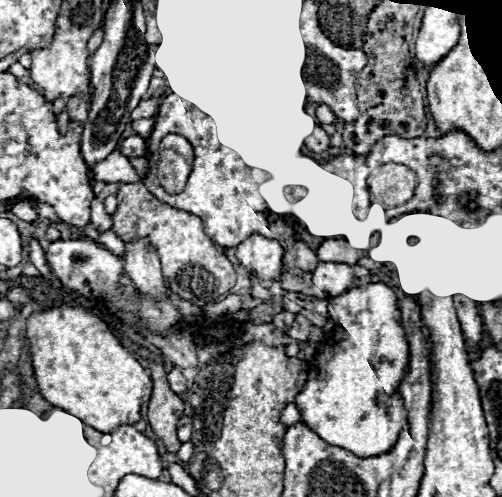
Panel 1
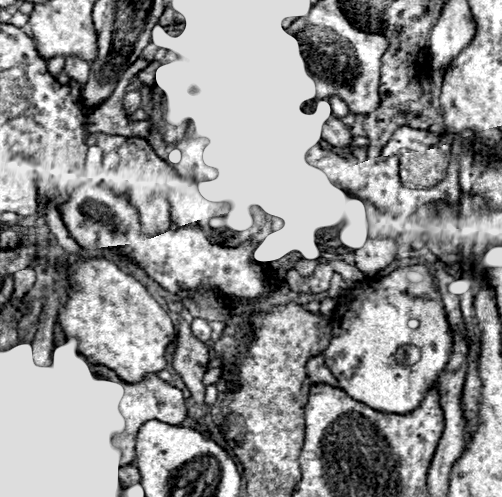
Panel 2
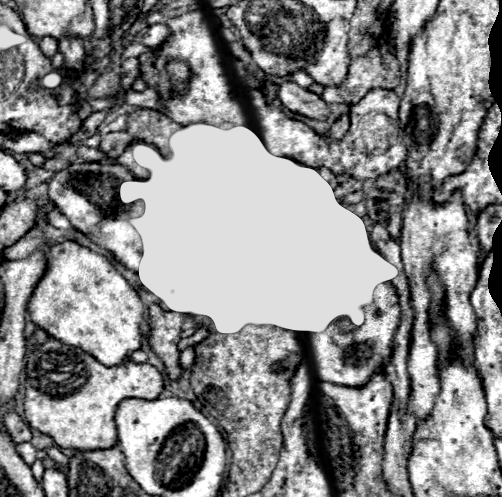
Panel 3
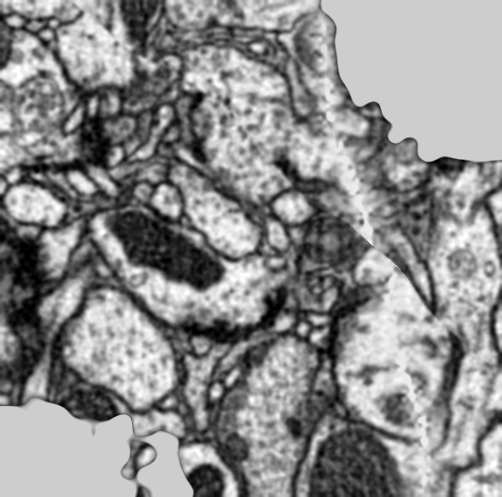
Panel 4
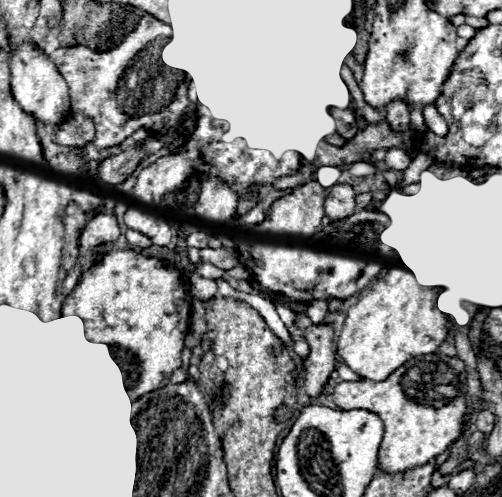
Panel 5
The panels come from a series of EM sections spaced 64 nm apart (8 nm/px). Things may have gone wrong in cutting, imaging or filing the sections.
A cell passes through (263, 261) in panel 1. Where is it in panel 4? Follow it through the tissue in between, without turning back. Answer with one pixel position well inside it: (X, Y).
(292, 209)

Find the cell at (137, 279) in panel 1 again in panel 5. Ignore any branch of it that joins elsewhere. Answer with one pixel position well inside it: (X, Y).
(340, 203)

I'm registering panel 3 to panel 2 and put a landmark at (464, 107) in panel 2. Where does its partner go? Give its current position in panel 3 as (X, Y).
(434, 65)

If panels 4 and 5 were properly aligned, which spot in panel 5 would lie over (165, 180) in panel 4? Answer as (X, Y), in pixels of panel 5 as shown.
(341, 187)

